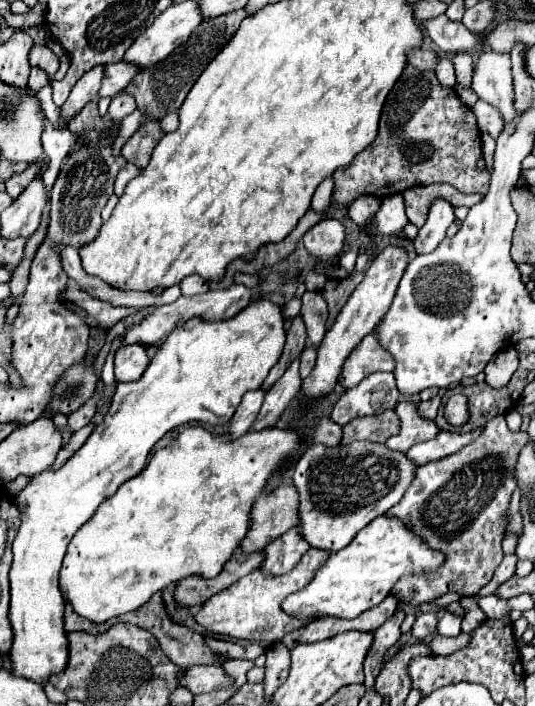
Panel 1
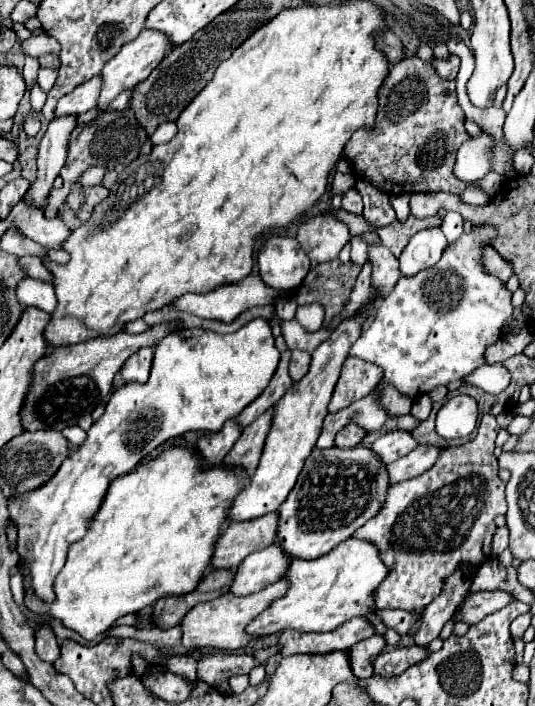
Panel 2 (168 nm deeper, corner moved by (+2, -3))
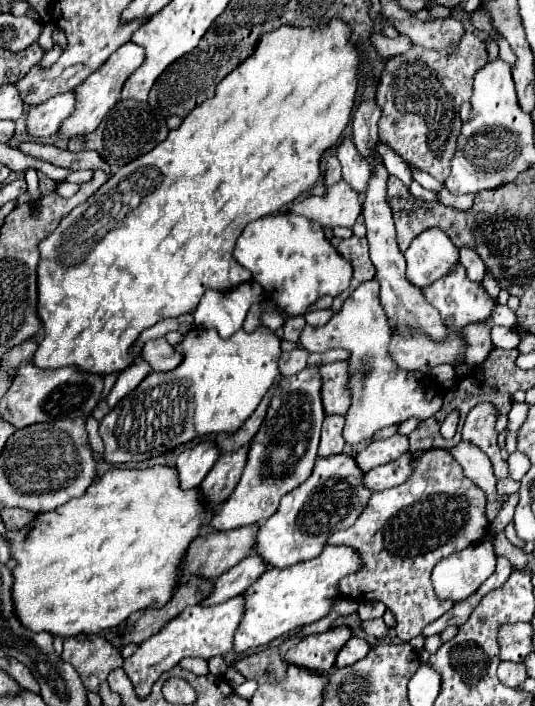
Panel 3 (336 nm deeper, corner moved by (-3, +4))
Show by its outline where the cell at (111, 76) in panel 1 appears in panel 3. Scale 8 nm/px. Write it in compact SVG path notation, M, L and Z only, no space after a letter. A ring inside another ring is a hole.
M74 91L58 93L50 101L36 105L28 113L28 133L34 137L48 137L54 135L60 123L70 117L76 109L76 95Z

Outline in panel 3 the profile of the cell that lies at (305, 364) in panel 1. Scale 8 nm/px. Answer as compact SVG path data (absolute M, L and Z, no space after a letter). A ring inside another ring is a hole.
M294 349L290 353L282 353L278 365L280 365L280 373L282 375L296 375L298 371L302 371L306 367L308 361L308 351L306 349Z

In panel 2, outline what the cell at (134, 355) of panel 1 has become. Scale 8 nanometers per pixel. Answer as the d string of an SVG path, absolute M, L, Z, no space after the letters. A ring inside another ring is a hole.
M141 348L133 356L129 356L125 366L121 368L123 380L125 382L133 382L133 380L147 382L149 372L151 372L151 364L153 364L153 352L155 352L155 348Z

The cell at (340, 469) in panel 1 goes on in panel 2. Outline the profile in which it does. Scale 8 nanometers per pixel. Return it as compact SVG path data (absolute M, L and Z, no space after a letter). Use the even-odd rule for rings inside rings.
M365 446L355 448L329 448L329 450L313 450L311 456L305 460L305 466L301 470L301 476L295 484L295 488L289 492L287 500L277 510L279 526L277 526L277 544L289 558L301 558L301 560L315 560L329 550L333 550L343 540L351 538L357 528L361 528L367 520L371 520L385 502L385 492L389 488L385 464L381 458L377 458L375 452L371 452Z

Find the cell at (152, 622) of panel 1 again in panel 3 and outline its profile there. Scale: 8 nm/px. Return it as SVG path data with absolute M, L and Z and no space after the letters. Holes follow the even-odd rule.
M268 647L260 653L252 653L248 657L242 657L234 661L232 665L236 671L240 671L246 679L256 679L258 683L274 683L280 681L286 673L286 663L280 659L278 647Z

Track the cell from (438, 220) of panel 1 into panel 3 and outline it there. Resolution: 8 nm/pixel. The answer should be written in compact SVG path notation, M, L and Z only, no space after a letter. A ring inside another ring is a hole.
M442 229L422 231L404 255L408 263L406 277L416 287L430 285L458 261L458 249Z

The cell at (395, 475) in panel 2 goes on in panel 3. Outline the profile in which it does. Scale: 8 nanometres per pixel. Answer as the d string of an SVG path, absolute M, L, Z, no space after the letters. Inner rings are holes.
M404 453L398 461L390 461L386 465L380 465L372 471L366 473L366 485L370 485L370 489L374 491L384 491L384 489L390 489L390 487L396 487L400 483L406 481L406 477L412 475L414 471L414 463L416 457L414 453Z

